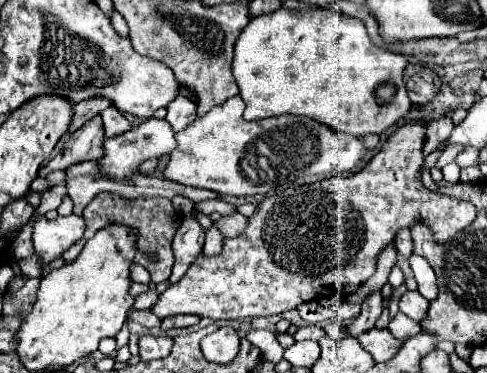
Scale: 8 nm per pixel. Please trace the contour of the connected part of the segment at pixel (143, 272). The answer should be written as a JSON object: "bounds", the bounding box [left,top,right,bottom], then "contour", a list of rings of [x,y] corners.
{"bounds":[130,264,151,284],"contour":[[[133,264],[130,269],[130,277],[133,282],[149,284],[151,277],[149,272],[139,264]]]}

